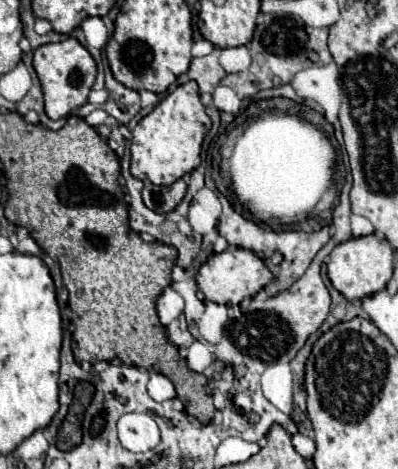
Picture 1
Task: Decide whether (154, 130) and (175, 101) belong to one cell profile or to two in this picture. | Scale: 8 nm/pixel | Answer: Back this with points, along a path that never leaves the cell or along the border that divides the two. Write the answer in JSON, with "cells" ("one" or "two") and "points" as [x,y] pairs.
{"cells":"one","points":[[176,123]]}

